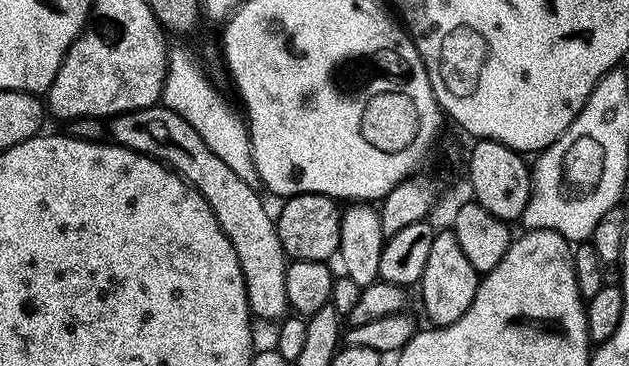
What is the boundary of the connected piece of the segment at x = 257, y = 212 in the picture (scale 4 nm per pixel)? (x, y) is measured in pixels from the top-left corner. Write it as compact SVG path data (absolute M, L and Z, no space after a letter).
M164 104L128 110L126 114L114 114L108 123L107 134L116 145L126 146L128 150L164 162L201 195L216 216L221 231L235 248L239 268L243 272L250 315L254 319L284 319L289 310L285 287L287 257L277 235L274 215L269 215L264 200L253 191L252 184L244 182L246 179L242 175L236 174L226 162L219 160L219 156L215 156L215 152L203 144L199 132L195 132L195 128L191 128L183 116Z

